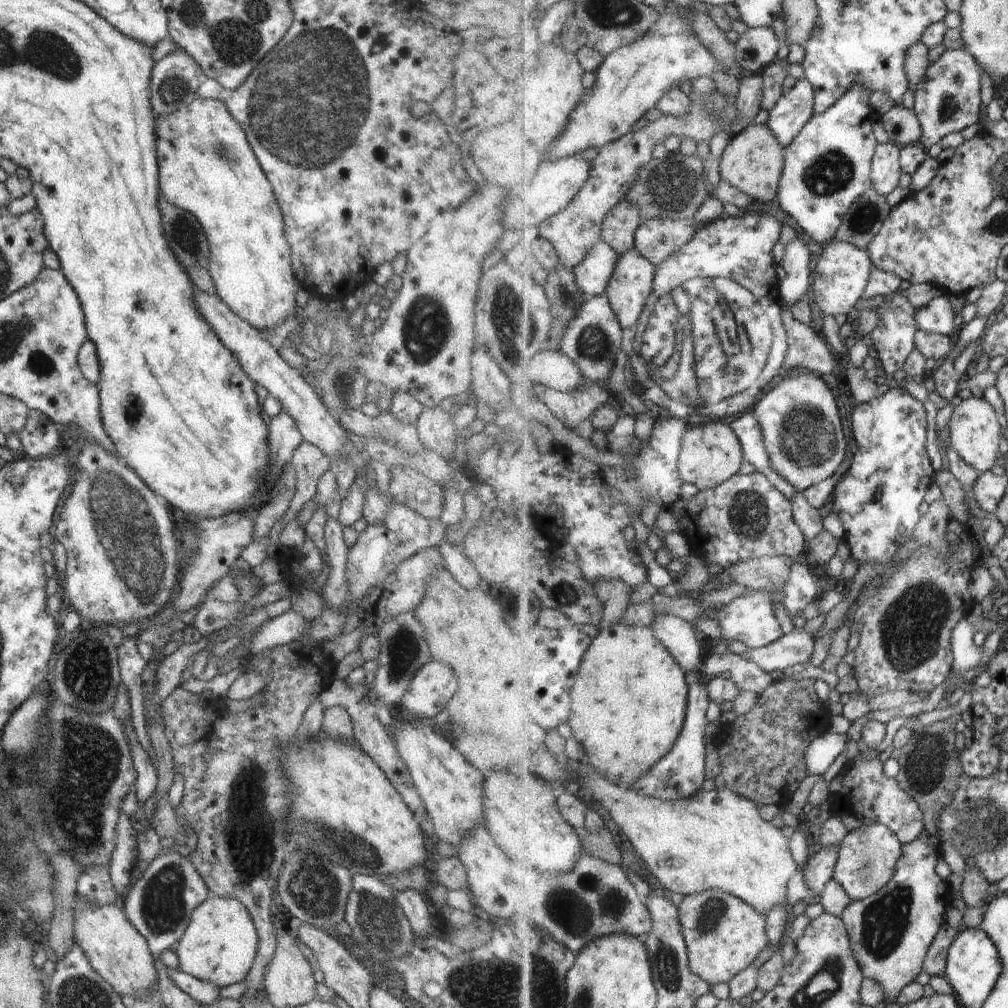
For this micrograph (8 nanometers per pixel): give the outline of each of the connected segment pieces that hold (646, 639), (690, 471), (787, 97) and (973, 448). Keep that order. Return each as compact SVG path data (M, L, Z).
M622 622L610 628L601 629L601 634L597 639L593 640L588 652L585 654L579 677L577 678L576 686L572 691L573 698L573 714L571 728L573 736L576 737L584 746L587 759L586 763L599 769L606 776L614 778L616 784L628 788L632 788L632 784L640 781L643 777L650 774L650 771L661 762L681 738L682 731L685 730L685 722L689 714L689 694L690 683L688 673L685 668L676 660L676 657L669 651L669 648L654 634L652 627L638 628L635 626L627 625Z
M718 420L694 426L685 434L679 467L686 483L697 484L701 490L716 488L736 476L744 464L745 452L730 421Z
M802 79L797 85L787 90L778 104L771 106L772 117L768 126L776 133L786 149L797 139L797 136L805 130L805 126L813 119L816 111L815 88L810 80Z
M970 397L963 400L953 412L950 420L950 434L946 436L960 456L975 466L982 474L996 466L998 454L1004 454L1006 443L1004 439L1004 428L1000 424L996 408L986 400L985 397Z

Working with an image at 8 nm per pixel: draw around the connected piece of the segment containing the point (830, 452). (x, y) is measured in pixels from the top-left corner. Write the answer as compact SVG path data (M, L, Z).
M812 371L788 374L752 409L761 424L771 464L799 491L832 479L846 458L846 434L838 400L826 378Z

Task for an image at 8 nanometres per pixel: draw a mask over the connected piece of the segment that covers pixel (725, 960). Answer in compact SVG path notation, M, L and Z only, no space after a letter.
M714 889L697 895L688 895L679 905L685 939L689 945L690 966L708 984L728 983L742 971L750 968L770 942L769 921L754 905L739 899L736 895Z

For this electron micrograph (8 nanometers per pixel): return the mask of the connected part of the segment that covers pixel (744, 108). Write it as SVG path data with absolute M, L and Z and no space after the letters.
M748 73L742 79L738 106L741 110L741 128L746 128L752 124L751 120L755 119L763 108L765 76L763 73Z

